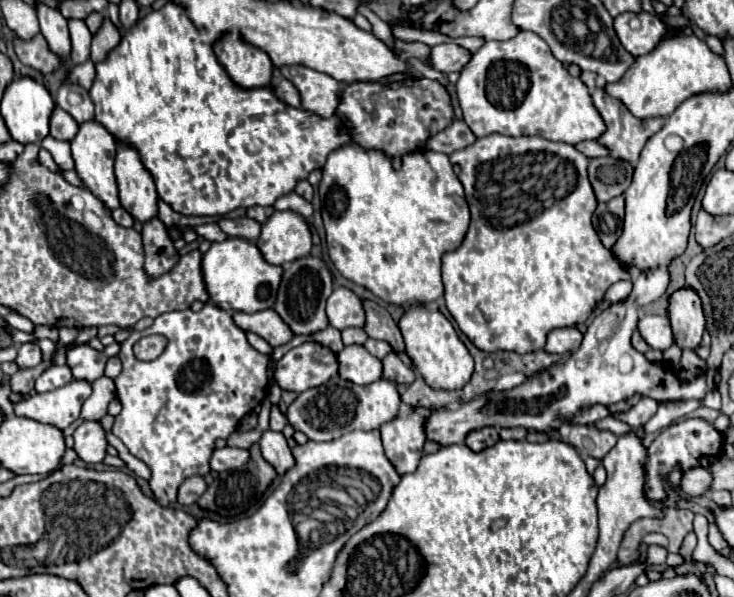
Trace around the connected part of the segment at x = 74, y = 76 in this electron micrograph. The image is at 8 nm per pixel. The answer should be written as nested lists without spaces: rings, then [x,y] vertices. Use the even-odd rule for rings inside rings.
[[[85,61],[85,63],[77,65],[77,67],[71,67],[67,83],[77,83],[77,85],[81,85],[85,89],[91,89],[93,81],[95,81],[95,63],[93,61]]]

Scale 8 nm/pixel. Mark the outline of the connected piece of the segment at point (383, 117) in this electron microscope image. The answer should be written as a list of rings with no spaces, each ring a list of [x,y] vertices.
[[[421,77],[415,85],[401,89],[387,89],[379,83],[345,85],[337,115],[347,123],[357,145],[365,149],[381,149],[393,157],[393,165],[399,165],[401,155],[421,151],[425,139],[449,125],[453,107],[447,91],[437,81]]]

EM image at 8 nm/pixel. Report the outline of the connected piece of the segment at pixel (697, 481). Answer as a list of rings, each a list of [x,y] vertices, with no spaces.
[[[689,469],[689,473],[683,473],[683,493],[691,499],[705,495],[711,489],[713,475],[707,469]]]

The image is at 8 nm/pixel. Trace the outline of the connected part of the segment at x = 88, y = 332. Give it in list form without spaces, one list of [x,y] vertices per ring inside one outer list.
[[[96,327],[83,328],[79,331],[77,338],[71,343],[71,350],[73,347],[89,342],[92,338],[97,337],[98,329]]]

